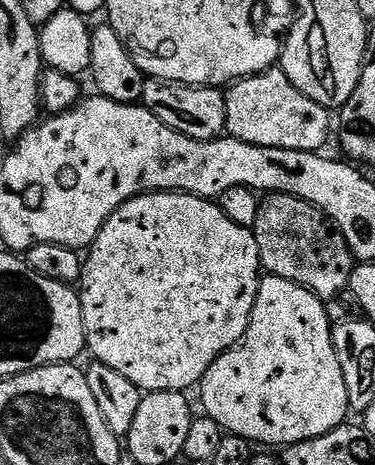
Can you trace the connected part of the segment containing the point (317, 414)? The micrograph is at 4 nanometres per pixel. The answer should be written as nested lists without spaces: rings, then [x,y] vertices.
[[[270,276],[261,280],[244,340],[226,350],[208,368],[198,386],[203,412],[214,419],[225,434],[241,437],[260,447],[287,447],[326,435],[349,420],[346,379],[342,379],[342,363],[338,363],[332,342],[334,326],[324,307],[325,302],[298,283]]]

